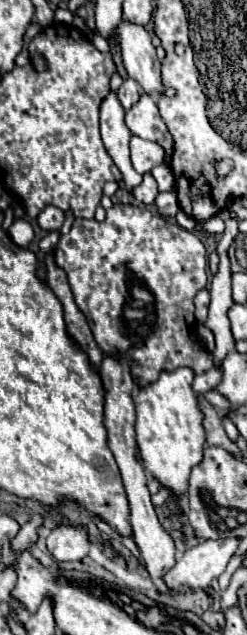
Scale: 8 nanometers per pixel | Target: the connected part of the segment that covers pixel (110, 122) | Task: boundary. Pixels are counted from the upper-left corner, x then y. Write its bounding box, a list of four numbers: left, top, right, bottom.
[100,89,142,191]

